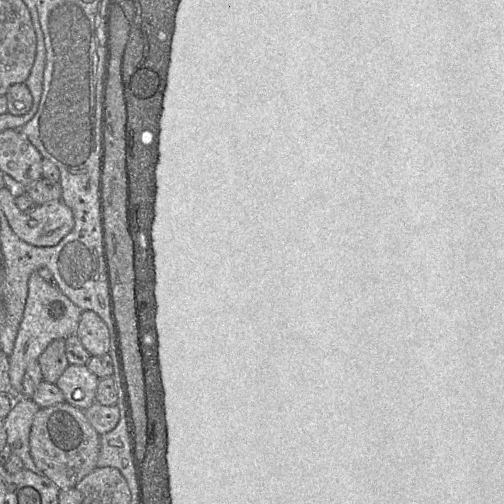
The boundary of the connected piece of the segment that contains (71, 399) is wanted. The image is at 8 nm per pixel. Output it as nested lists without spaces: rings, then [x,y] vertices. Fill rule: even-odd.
[[[69,364],[55,384],[63,393],[65,403],[85,410],[96,402],[98,382],[86,365]]]

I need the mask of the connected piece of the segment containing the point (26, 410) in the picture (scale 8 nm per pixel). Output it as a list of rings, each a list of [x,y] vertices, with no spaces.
[[[25,396],[14,398],[13,407],[3,419],[7,432],[7,444],[11,453],[19,456],[25,469],[40,473],[30,453],[30,431],[35,414],[40,407]]]

